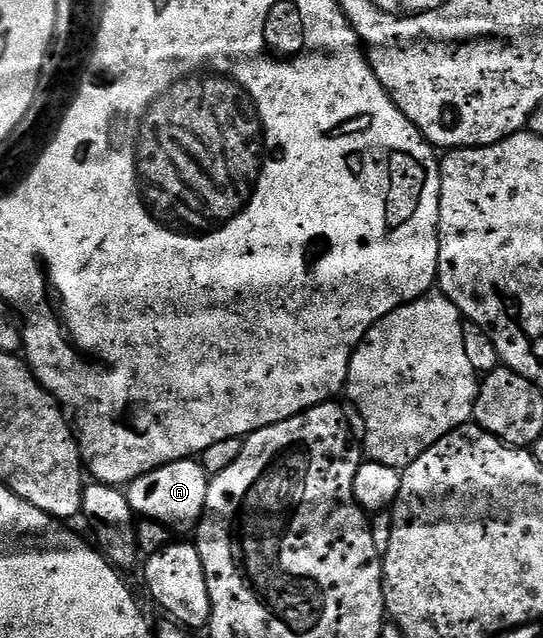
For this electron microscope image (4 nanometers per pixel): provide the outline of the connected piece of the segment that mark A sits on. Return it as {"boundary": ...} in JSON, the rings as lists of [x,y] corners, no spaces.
{"boundary":[[[183,458],[179,462],[170,462],[164,466],[158,466],[155,470],[150,470],[141,475],[137,480],[133,480],[126,487],[125,493],[131,509],[136,515],[152,518],[155,522],[192,522],[198,523],[202,519],[207,509],[207,484],[209,473],[199,460]]]}

